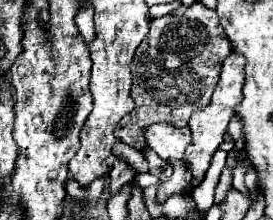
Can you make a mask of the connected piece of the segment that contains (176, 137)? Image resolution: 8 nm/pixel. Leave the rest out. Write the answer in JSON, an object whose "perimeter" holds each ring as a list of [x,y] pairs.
{"perimeter":[[[158,123],[158,125],[148,127],[144,131],[144,135],[146,135],[148,147],[154,149],[160,157],[172,157],[172,159],[186,163],[184,151],[192,141],[188,127],[176,129],[176,127],[170,127],[166,123]]]}

